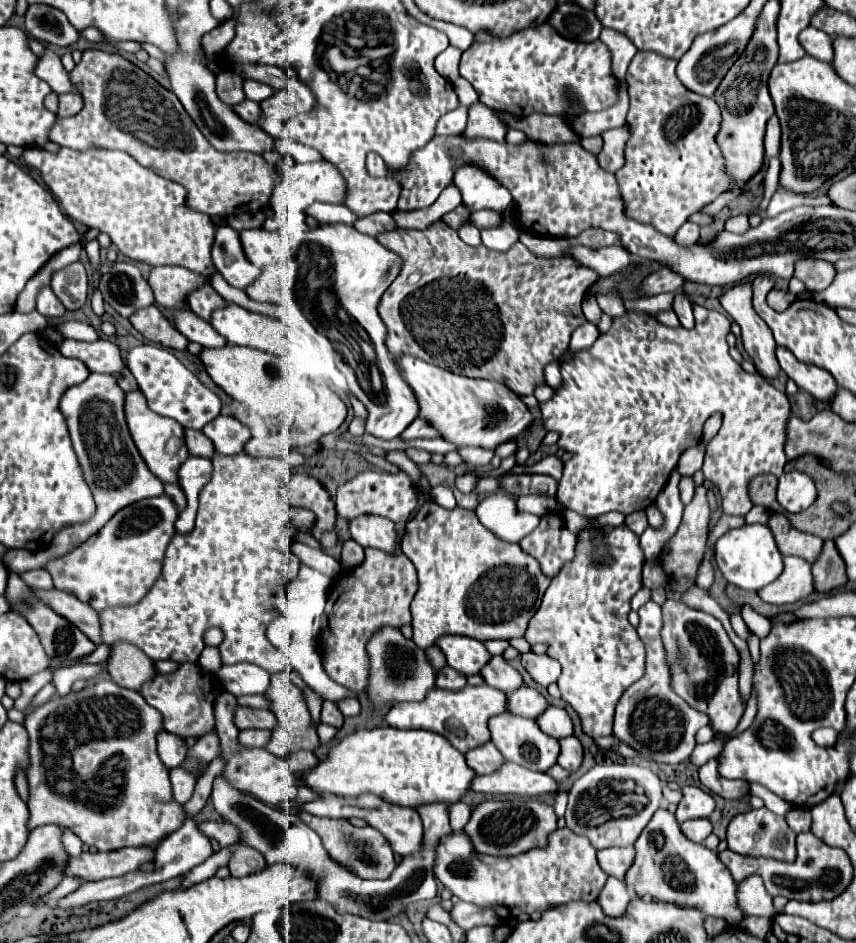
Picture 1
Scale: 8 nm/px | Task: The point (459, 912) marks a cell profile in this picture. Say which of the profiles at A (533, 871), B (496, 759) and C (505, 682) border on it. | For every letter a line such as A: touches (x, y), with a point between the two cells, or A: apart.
A: touches (483, 908)
B: apart
C: apart

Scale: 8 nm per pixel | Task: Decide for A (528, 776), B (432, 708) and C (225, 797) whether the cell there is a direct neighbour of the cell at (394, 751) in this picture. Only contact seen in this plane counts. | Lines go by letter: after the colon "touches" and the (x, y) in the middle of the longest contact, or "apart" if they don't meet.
A: touches (471, 782)
B: touches (428, 730)
C: touches (432, 802)

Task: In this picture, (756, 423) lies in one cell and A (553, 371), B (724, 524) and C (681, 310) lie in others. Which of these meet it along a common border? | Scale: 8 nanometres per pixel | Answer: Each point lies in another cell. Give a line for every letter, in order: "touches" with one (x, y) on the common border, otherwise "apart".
A: touches (560, 375)
B: touches (733, 514)
C: touches (694, 319)

